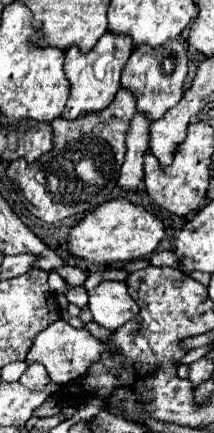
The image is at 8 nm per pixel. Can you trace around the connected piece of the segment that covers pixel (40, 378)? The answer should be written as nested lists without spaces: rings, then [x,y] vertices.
[[[27,364],[27,370],[21,374],[19,382],[29,390],[45,390],[53,380],[49,374],[45,374],[45,368],[41,364]]]

